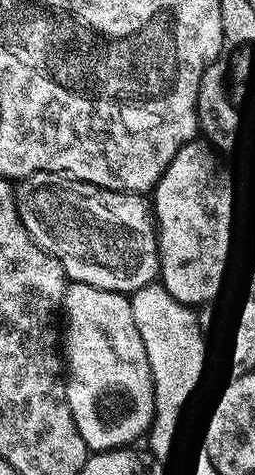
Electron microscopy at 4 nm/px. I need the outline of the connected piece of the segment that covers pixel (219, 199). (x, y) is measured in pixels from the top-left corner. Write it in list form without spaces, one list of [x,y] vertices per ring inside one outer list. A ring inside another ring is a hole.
[[[191,141],[185,143],[185,145],[173,155],[165,171],[159,176],[158,182],[155,183],[152,188],[152,194],[154,194],[154,209],[152,205],[152,215],[153,218],[154,215],[158,218],[158,225],[156,221],[156,254],[160,260],[160,286],[162,286],[173,299],[180,303],[187,305],[204,303],[200,305],[210,305],[208,303],[212,302],[222,291],[222,282],[226,279],[226,266],[230,263],[230,242],[234,239],[234,183],[230,180],[229,173],[218,164],[219,156],[215,154],[205,142],[202,142],[203,144],[198,142],[199,141]]]

